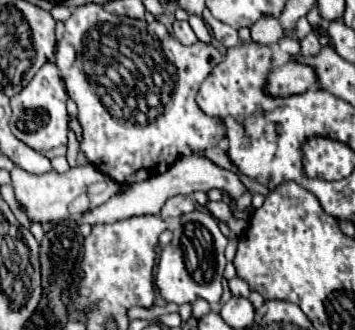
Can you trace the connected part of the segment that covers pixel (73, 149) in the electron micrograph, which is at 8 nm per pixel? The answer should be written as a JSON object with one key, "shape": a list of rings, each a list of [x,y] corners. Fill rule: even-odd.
{"shape":[[[69,128],[69,146],[67,146],[67,162],[69,162],[69,166],[77,164],[77,154],[79,154],[79,140],[77,140],[75,132]]]}

